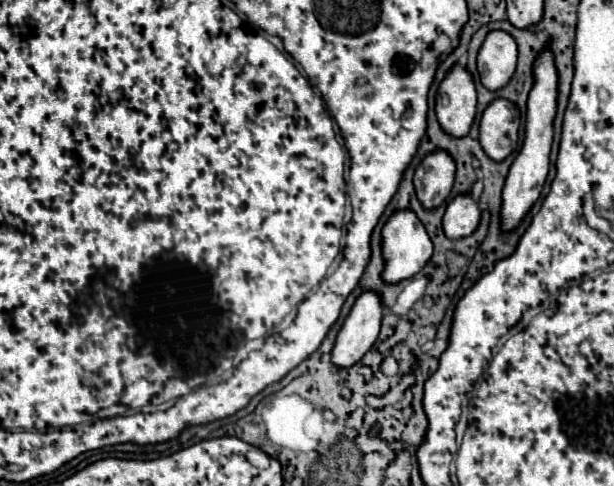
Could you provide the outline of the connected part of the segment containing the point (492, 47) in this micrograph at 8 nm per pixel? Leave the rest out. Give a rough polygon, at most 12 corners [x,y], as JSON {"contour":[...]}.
{"contour":[[491,31],[477,55],[485,89],[515,73],[517,43]]}

